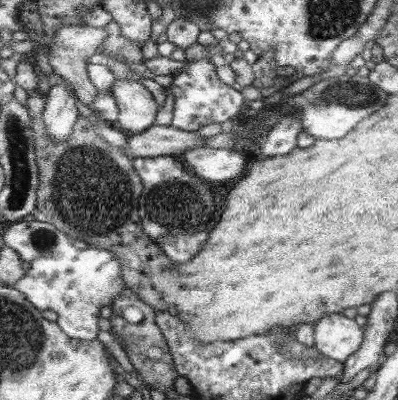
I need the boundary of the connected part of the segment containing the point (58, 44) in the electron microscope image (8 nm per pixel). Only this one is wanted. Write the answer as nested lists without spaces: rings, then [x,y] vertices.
[[[62,25],[58,32],[50,37],[51,44],[48,47],[50,51],[48,58],[54,73],[69,80],[78,95],[78,99],[92,109],[94,109],[96,97],[101,91],[91,81],[88,70],[90,64],[87,64],[87,59],[91,55],[97,55],[98,50],[104,45],[104,41],[108,37],[109,31],[107,31],[107,28],[89,29],[89,27],[83,25]]]

